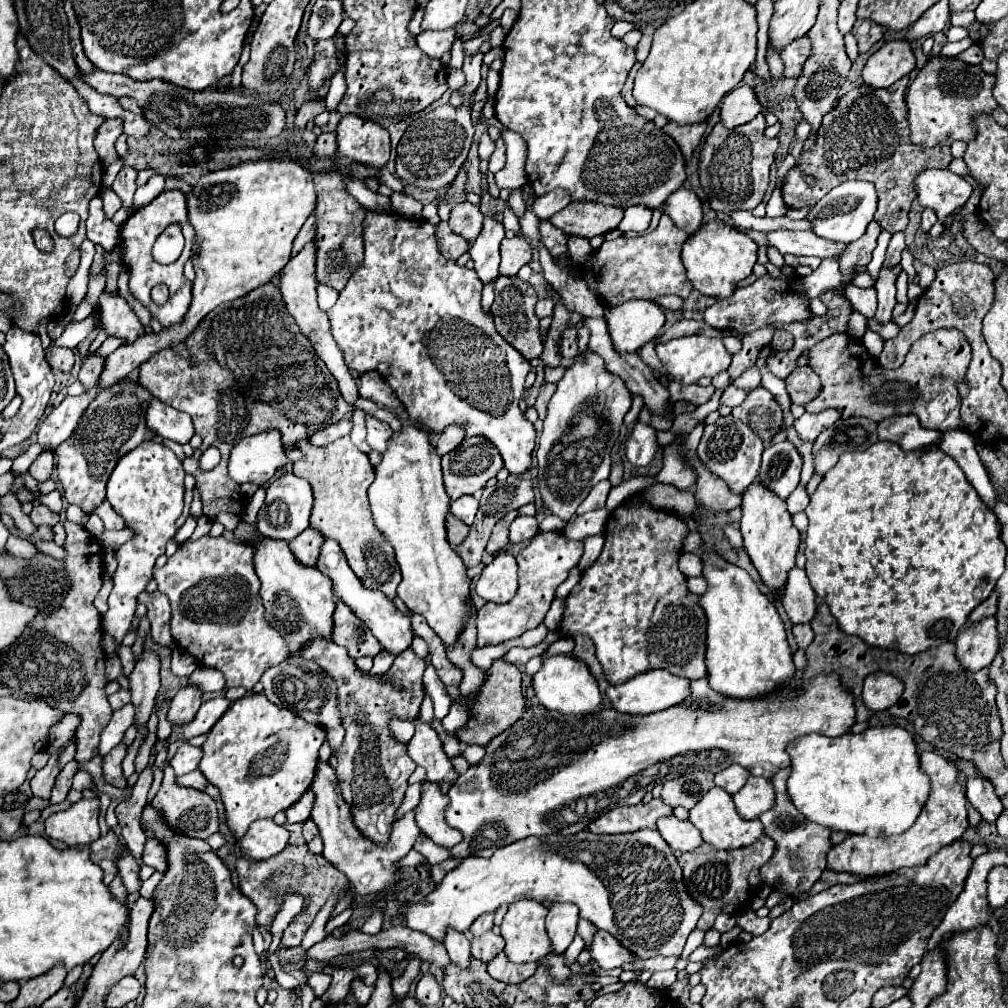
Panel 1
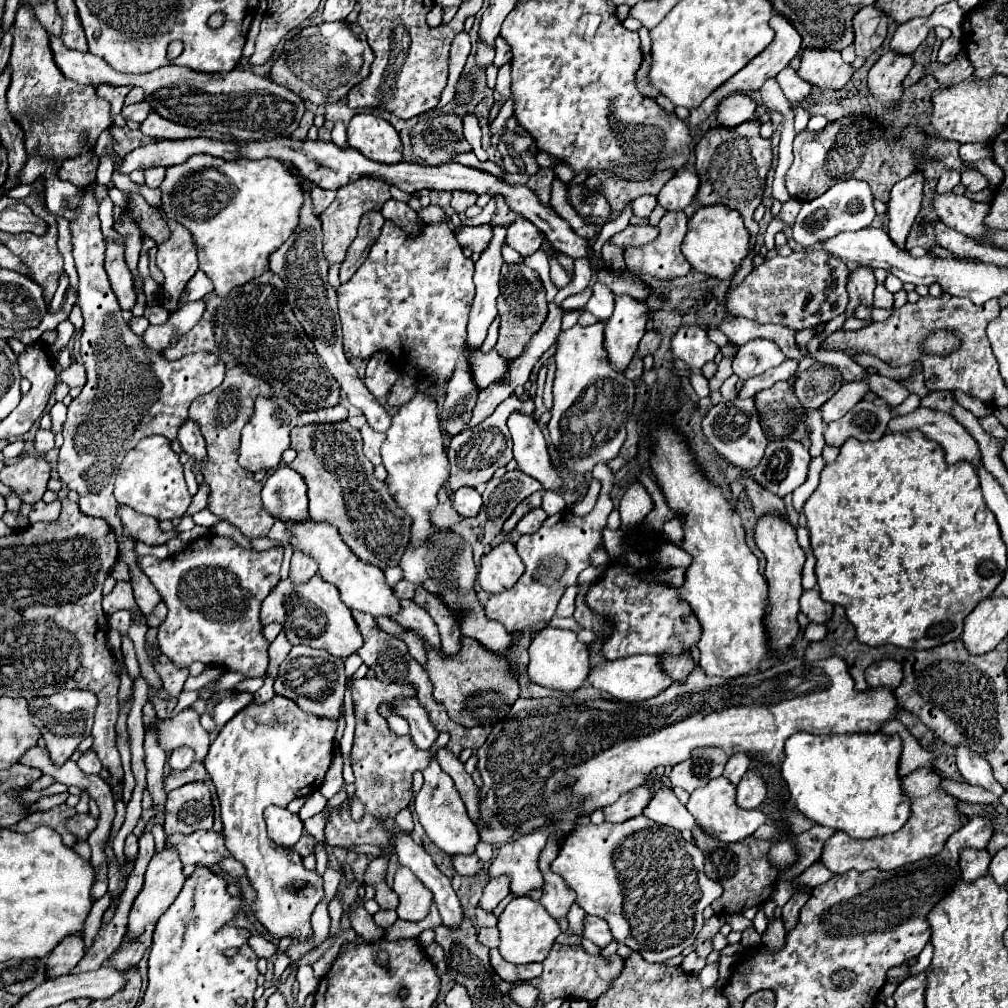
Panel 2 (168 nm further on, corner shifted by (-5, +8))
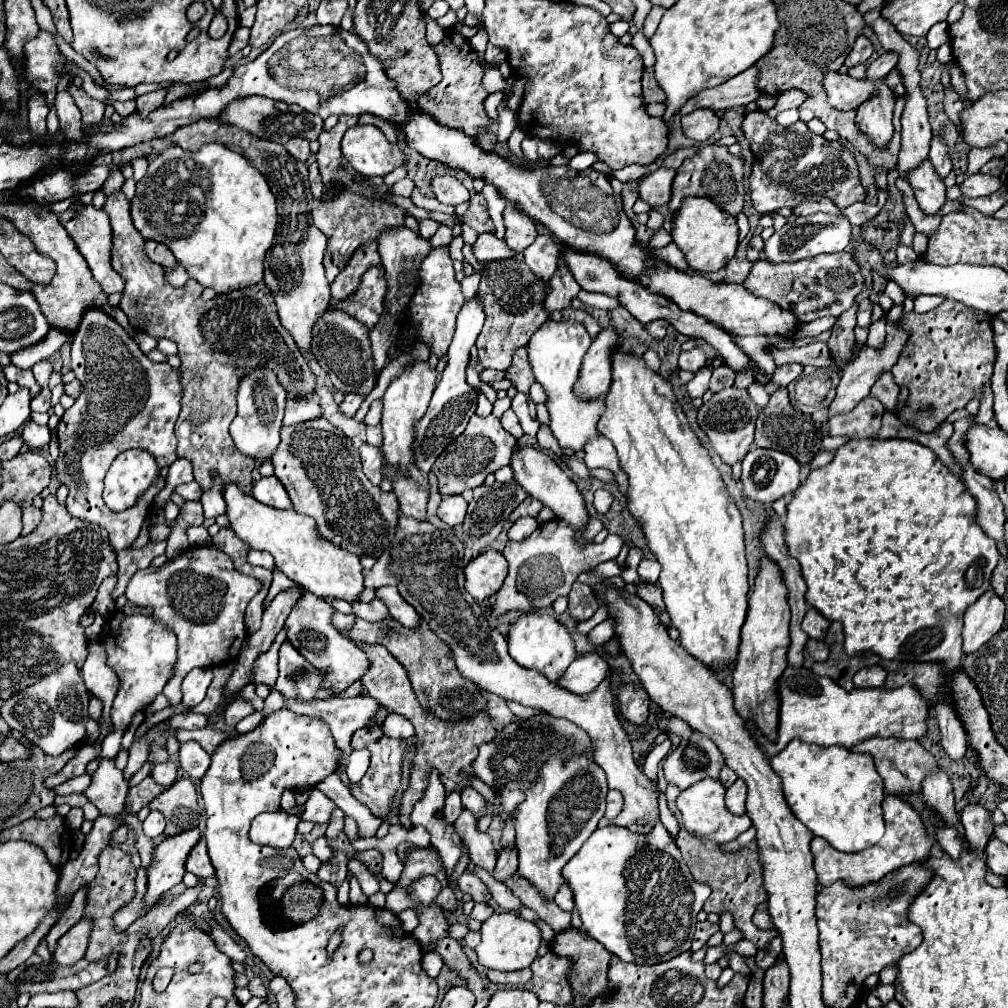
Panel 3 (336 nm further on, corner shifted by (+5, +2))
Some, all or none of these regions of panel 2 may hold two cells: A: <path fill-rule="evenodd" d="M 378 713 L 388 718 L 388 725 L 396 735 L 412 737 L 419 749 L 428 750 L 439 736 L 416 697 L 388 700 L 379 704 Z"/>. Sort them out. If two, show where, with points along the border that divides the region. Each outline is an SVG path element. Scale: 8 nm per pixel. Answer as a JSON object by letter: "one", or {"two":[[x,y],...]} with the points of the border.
{"A":{"two":[[388,717],[392,712],[402,717],[407,722],[410,735]]}}

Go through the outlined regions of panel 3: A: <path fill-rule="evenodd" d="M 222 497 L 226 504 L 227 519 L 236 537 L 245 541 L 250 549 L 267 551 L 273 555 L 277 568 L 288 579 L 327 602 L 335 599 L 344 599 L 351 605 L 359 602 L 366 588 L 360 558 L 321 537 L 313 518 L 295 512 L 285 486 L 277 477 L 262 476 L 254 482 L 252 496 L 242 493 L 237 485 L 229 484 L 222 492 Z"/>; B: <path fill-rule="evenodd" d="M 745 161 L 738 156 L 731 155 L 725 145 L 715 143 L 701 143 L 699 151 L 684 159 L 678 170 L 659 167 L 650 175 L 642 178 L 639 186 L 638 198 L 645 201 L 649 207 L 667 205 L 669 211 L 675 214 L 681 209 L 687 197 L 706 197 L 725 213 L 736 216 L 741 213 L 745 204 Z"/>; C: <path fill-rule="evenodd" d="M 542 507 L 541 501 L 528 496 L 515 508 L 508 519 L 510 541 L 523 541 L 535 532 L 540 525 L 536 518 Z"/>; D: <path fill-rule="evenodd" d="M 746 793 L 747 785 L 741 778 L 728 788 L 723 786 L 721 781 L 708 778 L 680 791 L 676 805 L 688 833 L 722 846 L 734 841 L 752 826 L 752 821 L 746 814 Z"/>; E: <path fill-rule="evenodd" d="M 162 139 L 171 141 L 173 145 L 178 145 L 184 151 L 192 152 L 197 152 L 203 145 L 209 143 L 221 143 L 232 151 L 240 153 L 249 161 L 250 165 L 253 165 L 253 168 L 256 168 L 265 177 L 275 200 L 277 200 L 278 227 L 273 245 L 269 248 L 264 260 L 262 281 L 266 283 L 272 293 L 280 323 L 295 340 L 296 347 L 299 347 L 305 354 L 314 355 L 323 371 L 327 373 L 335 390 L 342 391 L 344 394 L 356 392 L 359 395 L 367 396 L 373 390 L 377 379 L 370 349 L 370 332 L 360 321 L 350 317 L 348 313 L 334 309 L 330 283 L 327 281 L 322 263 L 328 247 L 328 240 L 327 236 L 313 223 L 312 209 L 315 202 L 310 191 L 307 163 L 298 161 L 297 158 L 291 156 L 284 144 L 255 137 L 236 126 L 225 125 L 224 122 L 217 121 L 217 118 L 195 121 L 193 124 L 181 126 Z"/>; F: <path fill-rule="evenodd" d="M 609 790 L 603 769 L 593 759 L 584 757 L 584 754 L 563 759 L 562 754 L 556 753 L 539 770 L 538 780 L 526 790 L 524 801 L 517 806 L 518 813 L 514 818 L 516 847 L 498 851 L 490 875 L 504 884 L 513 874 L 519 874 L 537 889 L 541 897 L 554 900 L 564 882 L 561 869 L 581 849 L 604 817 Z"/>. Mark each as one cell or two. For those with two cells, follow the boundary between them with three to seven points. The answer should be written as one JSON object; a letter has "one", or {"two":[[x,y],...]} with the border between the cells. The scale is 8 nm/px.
{"A":{"two":[[252,496],[260,502],[275,508],[292,508]]},"B":{"two":[[676,170],[671,185],[671,196],[667,204]]},"C":{"two":[[535,518],[533,516],[520,516],[508,525]]},"D":{"two":[[727,788],[723,797],[726,808],[734,814],[745,814]]},"E":{"two":[[332,302],[316,321],[311,331],[310,348],[312,353]]},"F":{"two":[[516,847],[518,860],[516,873]]}}

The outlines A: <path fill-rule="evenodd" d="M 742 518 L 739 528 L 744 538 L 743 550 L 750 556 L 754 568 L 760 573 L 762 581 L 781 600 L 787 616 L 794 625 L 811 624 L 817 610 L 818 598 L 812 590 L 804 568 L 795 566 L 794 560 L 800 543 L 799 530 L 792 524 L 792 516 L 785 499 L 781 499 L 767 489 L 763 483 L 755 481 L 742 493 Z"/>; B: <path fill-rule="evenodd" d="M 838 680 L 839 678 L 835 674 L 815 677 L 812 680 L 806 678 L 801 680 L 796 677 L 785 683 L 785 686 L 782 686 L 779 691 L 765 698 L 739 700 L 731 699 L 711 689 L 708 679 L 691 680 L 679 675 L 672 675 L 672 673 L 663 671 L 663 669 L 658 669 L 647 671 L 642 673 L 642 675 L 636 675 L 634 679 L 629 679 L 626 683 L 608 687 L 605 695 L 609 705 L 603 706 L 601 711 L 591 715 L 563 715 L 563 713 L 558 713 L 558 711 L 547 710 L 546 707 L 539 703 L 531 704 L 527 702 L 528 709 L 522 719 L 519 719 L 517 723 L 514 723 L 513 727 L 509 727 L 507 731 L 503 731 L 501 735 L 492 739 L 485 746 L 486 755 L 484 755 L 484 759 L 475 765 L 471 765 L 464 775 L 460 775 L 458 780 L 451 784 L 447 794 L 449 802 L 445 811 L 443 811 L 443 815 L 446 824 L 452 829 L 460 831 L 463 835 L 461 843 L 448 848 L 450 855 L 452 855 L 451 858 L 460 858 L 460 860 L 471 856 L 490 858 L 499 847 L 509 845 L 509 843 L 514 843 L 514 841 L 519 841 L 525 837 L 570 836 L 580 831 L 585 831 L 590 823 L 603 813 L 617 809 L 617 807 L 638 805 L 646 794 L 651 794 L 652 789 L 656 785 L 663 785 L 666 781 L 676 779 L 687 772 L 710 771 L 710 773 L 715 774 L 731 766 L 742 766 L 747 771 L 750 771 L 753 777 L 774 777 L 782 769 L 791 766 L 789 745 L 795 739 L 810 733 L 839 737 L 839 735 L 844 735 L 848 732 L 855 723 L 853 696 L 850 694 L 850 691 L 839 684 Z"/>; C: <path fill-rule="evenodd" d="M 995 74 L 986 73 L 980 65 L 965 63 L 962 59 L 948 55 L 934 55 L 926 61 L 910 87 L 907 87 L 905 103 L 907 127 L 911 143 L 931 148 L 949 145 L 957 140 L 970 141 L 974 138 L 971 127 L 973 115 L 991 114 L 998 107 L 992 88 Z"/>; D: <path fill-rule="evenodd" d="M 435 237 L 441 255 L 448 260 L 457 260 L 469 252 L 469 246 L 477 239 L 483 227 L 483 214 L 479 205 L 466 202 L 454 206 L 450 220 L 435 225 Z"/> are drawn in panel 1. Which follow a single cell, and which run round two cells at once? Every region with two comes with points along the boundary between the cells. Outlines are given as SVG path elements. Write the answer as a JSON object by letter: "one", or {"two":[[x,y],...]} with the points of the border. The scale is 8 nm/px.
{"A":{"two":[[794,566],[786,573],[785,580],[778,591],[778,598]]},"B":{"two":[[692,680],[686,701],[657,713],[622,713],[609,704]]},"C":"one","D":{"two":[[448,222],[449,228],[456,234],[459,234],[469,245]]}}

